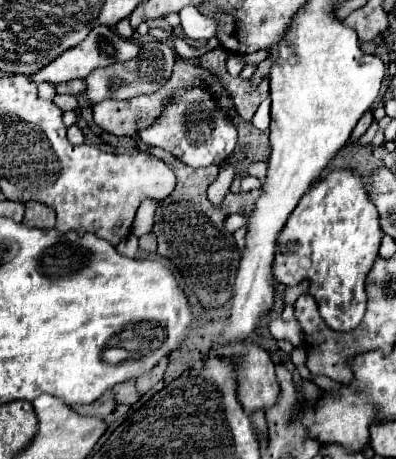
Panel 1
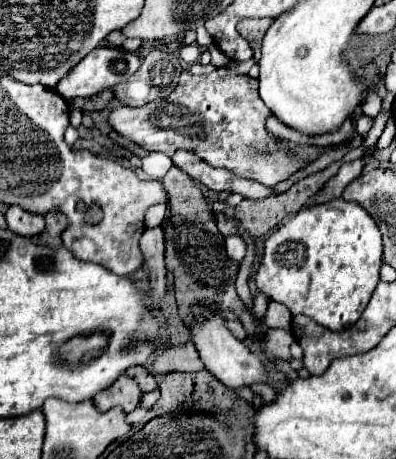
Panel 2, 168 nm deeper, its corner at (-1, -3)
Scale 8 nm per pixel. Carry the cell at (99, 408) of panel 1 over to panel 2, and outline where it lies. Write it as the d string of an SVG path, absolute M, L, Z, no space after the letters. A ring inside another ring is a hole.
M122 373L112 387L104 389L104 393L98 393L94 403L98 409L112 409L116 405L120 405L126 413L134 411L140 405L142 399L142 389L136 385L136 381L132 377L128 377L128 373Z

